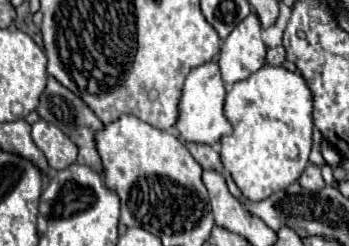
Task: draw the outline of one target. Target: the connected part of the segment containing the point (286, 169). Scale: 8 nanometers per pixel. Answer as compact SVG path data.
M264 64L248 80L236 82L224 102L232 134L220 140L220 158L248 200L264 200L300 178L312 148L312 94L300 74Z

